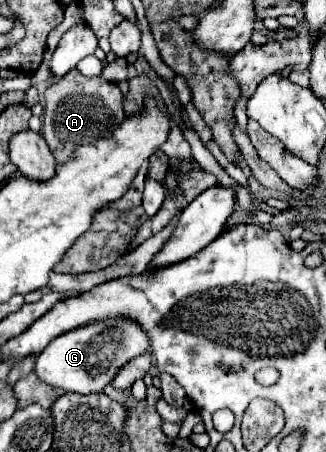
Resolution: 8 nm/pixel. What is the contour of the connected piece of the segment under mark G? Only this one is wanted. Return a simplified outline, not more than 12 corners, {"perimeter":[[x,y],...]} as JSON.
{"perimeter":[[105,318],[53,338],[35,372],[65,392],[103,392],[151,340]]}

